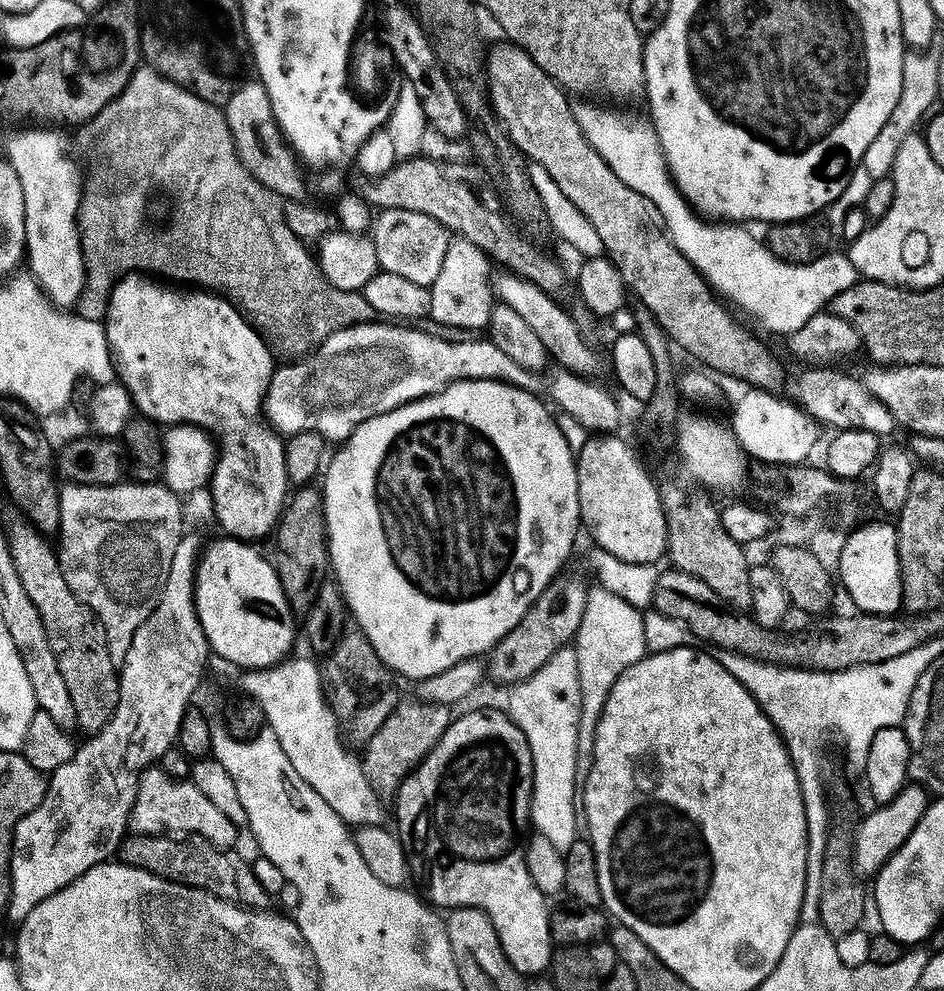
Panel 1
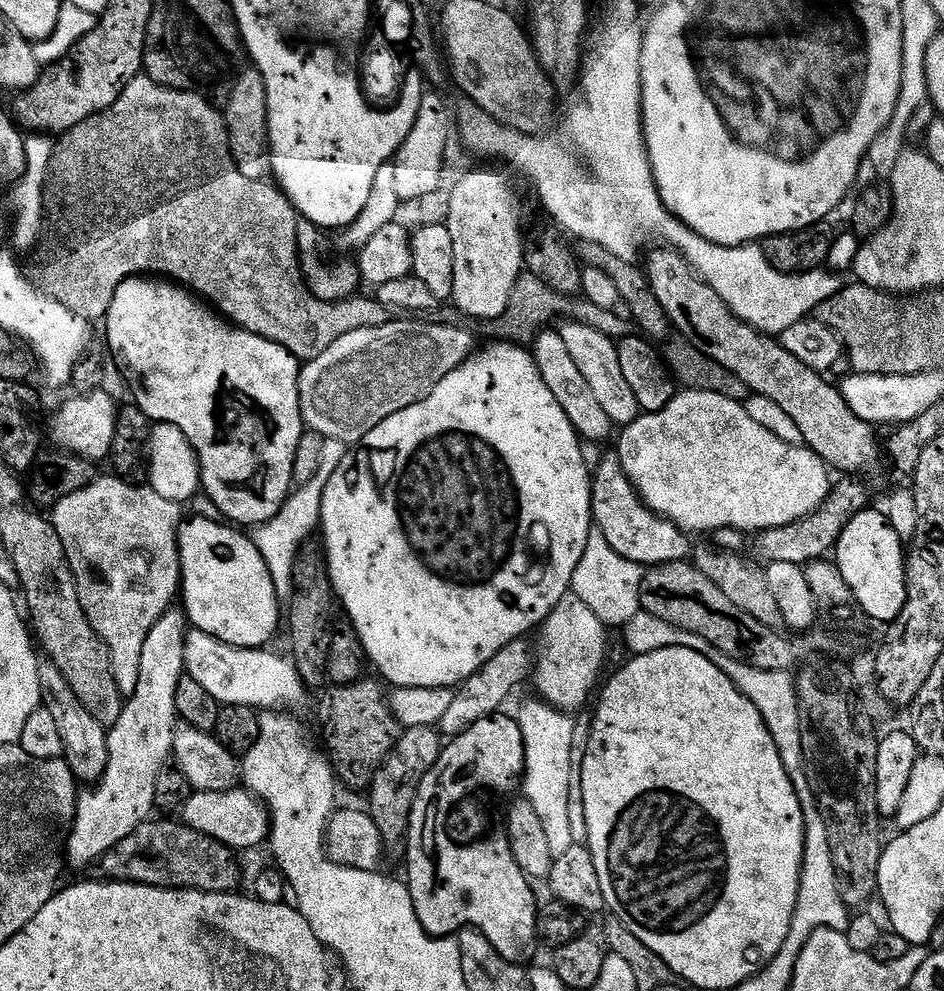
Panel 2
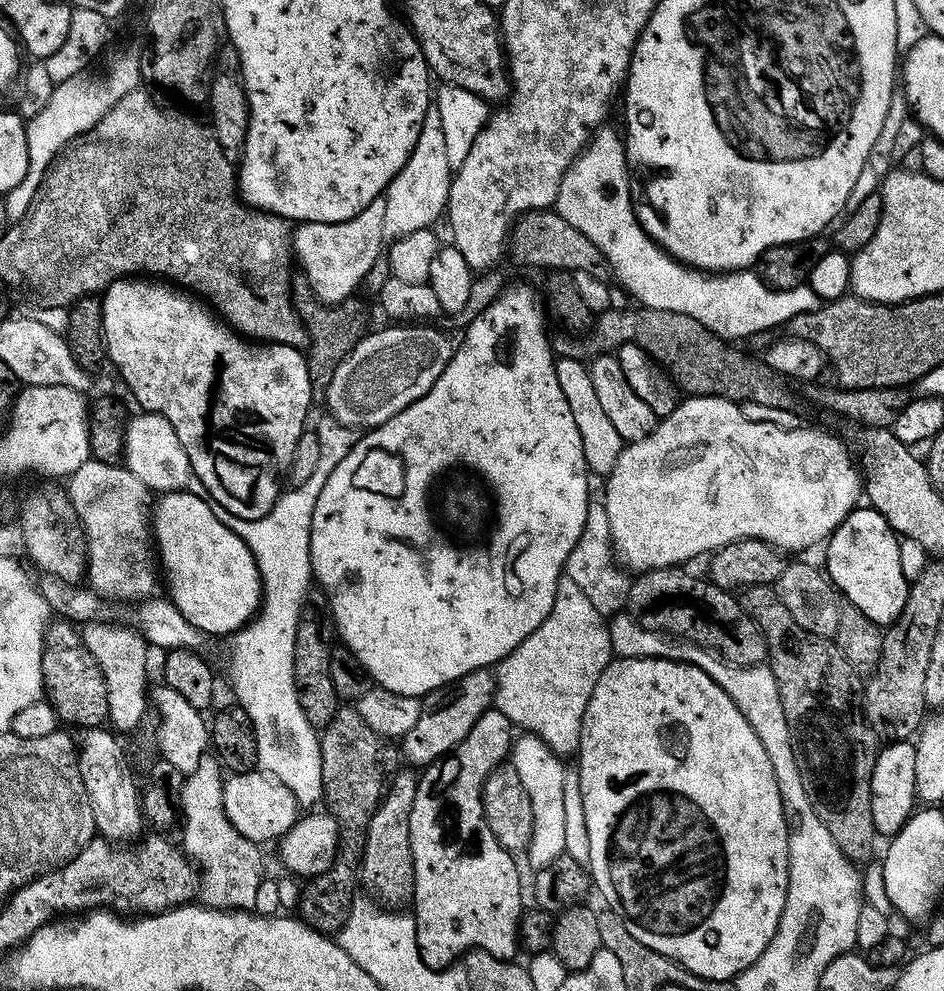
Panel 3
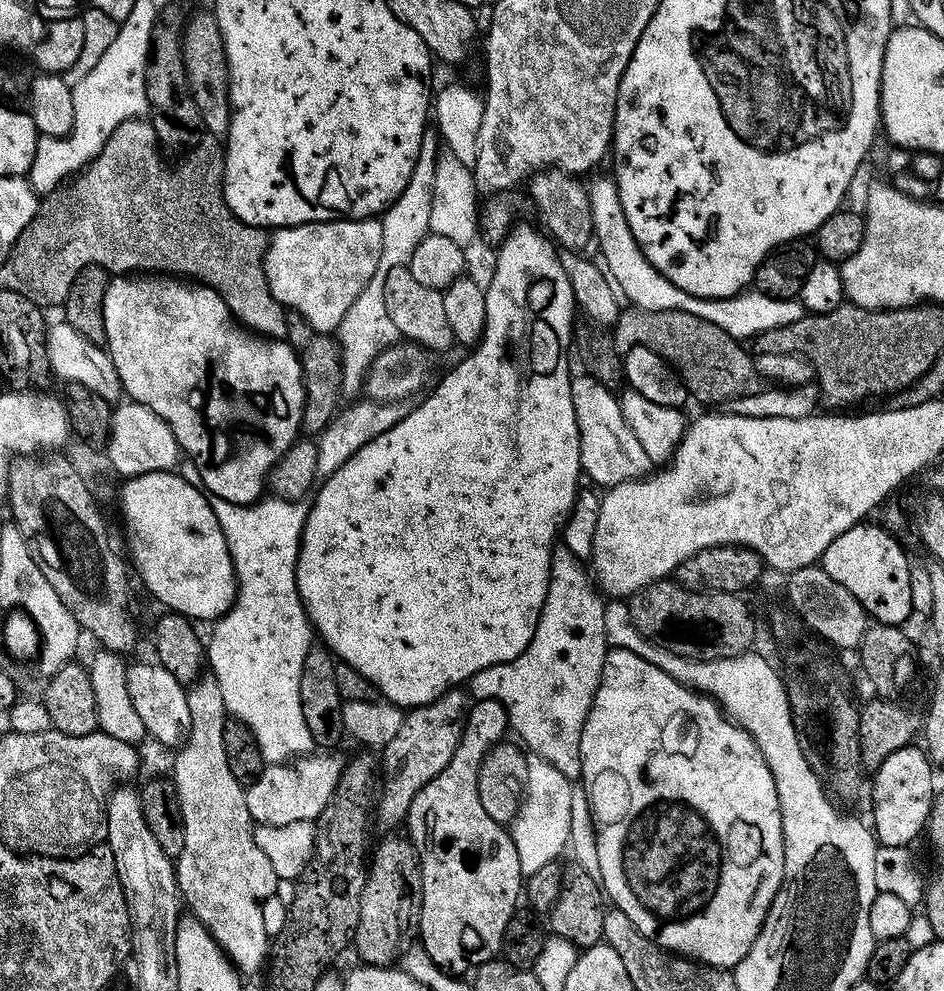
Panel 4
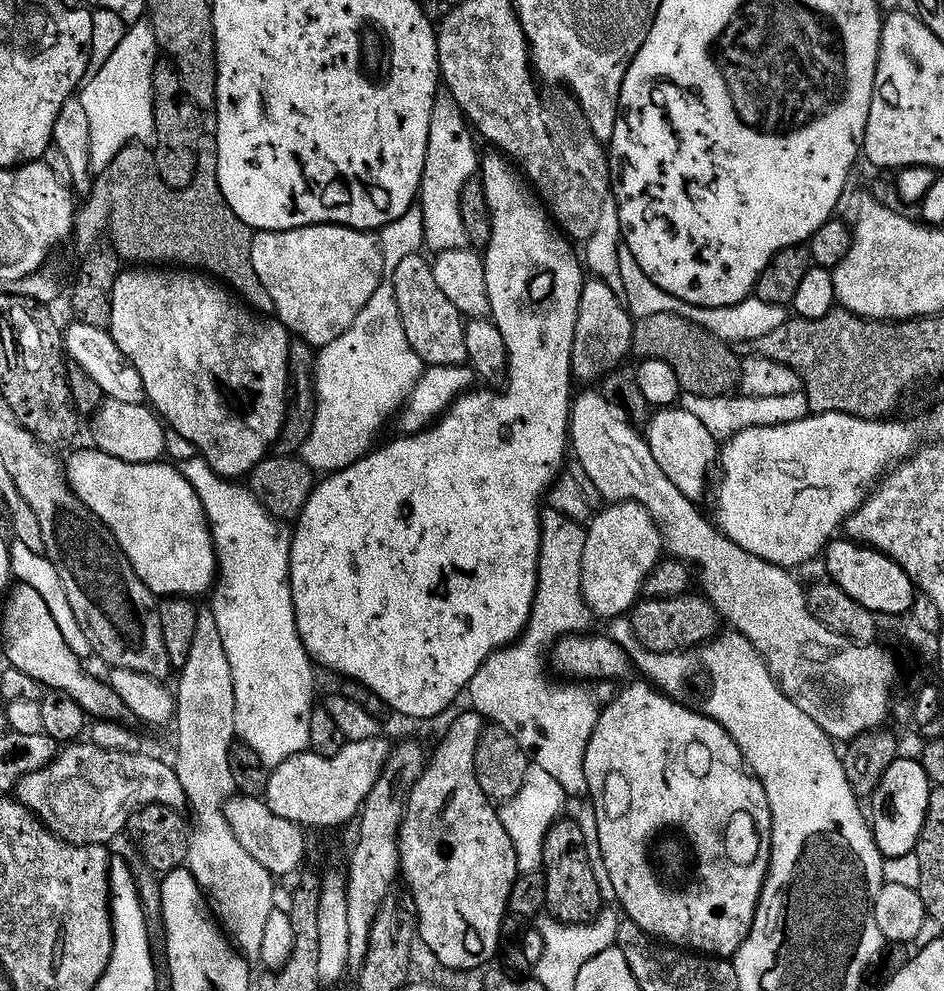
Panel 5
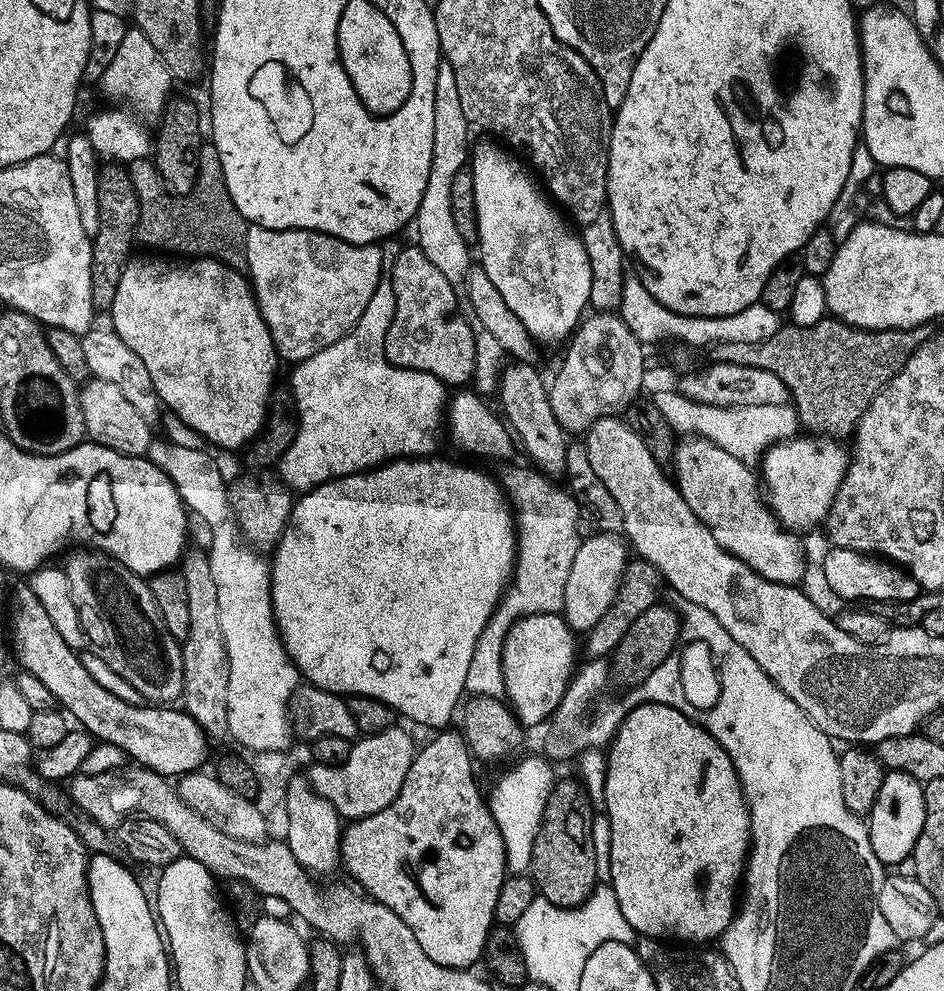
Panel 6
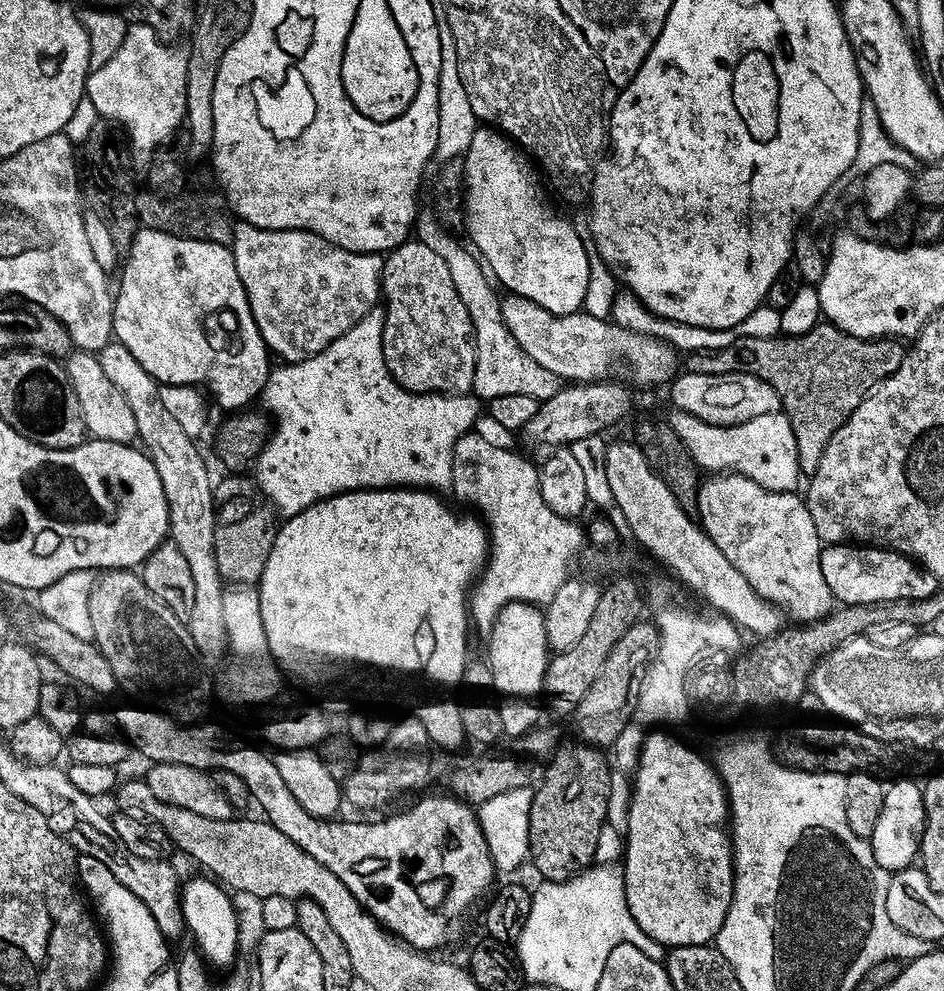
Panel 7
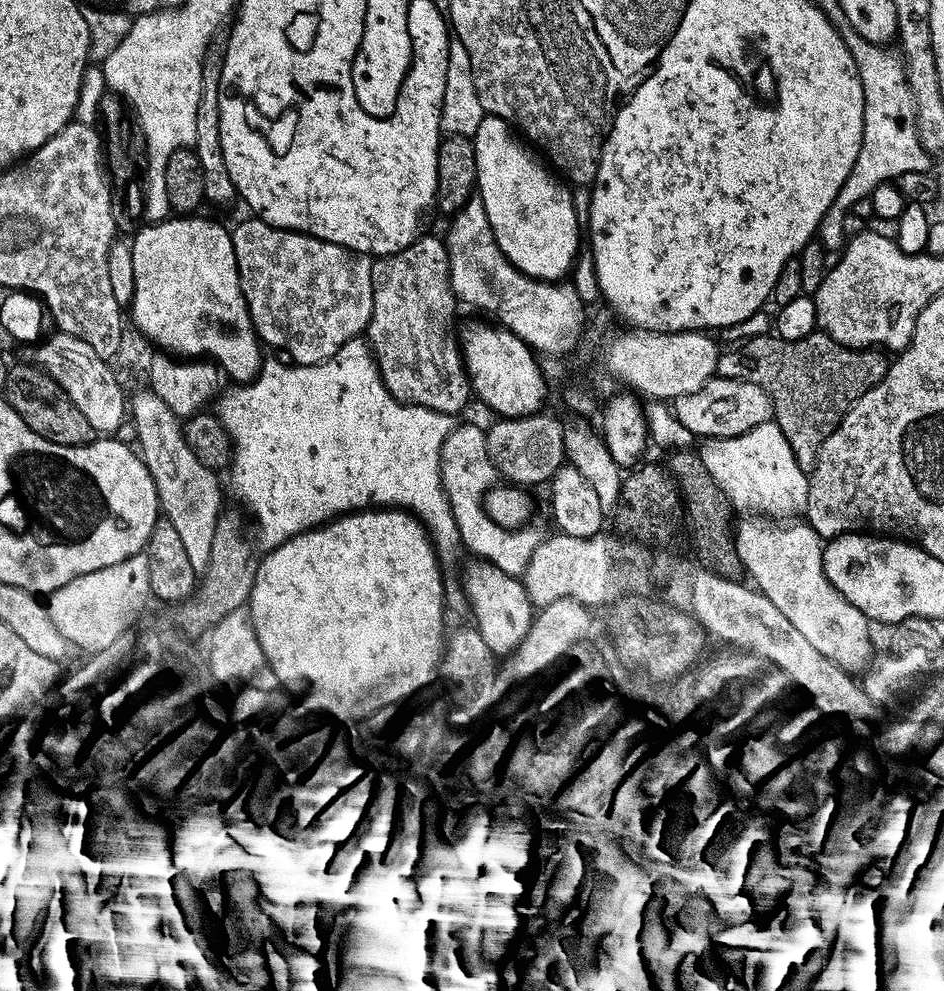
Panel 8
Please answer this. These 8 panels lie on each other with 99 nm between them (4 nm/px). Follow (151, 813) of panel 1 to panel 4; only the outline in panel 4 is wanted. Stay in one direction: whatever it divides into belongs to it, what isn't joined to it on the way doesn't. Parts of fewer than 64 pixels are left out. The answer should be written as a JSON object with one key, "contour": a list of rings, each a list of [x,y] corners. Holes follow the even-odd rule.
{"contour":[[[305,754],[291,762],[268,764],[247,785],[244,801],[256,824],[286,826],[290,822],[315,821],[326,810],[345,766],[336,754]]]}

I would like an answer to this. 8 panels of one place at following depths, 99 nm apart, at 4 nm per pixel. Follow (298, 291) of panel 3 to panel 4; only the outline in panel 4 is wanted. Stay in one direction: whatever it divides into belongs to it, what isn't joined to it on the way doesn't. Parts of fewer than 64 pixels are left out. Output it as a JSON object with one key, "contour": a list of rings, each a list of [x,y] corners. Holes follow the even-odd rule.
{"contour":[[[294,311],[287,313],[288,334],[286,343],[292,347],[300,363],[300,371],[304,373],[304,419],[302,428],[309,437],[319,437],[328,427],[332,417],[341,407],[344,368],[340,365],[340,345],[329,333],[316,332],[302,314]]]}

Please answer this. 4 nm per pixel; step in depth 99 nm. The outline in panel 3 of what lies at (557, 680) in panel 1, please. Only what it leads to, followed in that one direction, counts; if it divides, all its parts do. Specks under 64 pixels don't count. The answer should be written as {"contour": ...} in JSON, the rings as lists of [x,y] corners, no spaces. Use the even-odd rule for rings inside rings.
{"contour":[[[520,734],[513,739],[510,763],[518,770],[526,794],[530,794],[530,810],[534,810],[534,830],[526,849],[532,870],[550,866],[554,858],[565,855],[568,844],[568,792],[564,789],[565,761],[552,752],[542,738]]]}

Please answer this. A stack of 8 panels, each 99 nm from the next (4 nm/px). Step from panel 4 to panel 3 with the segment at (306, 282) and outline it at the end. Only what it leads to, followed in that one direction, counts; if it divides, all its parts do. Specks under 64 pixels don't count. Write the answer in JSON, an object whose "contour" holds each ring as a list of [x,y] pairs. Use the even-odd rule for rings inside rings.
{"contour":[[[385,197],[374,199],[353,219],[342,223],[310,223],[305,221],[293,231],[292,248],[297,265],[306,271],[313,292],[323,296],[340,296],[349,299],[369,271],[379,263],[386,238],[382,225],[386,211]]]}

